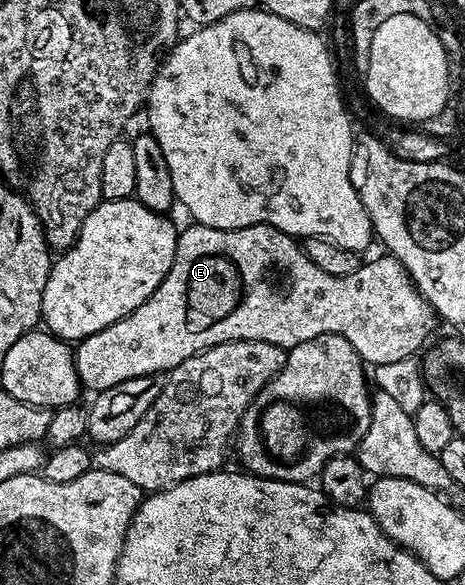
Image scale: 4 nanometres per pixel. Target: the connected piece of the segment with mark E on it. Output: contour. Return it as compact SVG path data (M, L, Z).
M191 224L191 227L184 234L182 231L176 237L175 259L165 276L165 280L161 280L161 284L156 290L133 312L129 312L124 318L117 320L111 326L107 326L101 332L82 339L74 347L79 385L84 391L98 392L113 388L125 380L133 380L137 376L149 376L150 374L159 376L177 368L177 364L189 360L189 356L200 354L201 351L213 348L217 344L225 344L233 340L261 340L269 344L290 348L301 344L305 340L313 340L322 334L336 334L337 336L345 336L345 340L349 340L349 344L353 344L353 348L357 348L357 352L363 357L364 363L370 364L372 367L381 364L393 364L393 360L405 360L418 355L424 349L423 341L430 336L431 329L434 328L435 322L437 323L437 315L416 288L415 281L407 275L407 269L393 257L382 257L375 258L372 262L364 261L357 268L357 272L349 272L345 276L329 276L329 272L321 272L321 268L317 268L317 264L313 264L313 260L309 260L309 256L304 252L302 245L292 235L272 226L266 224L247 225L245 228L237 228L236 230L222 230L212 226Z

